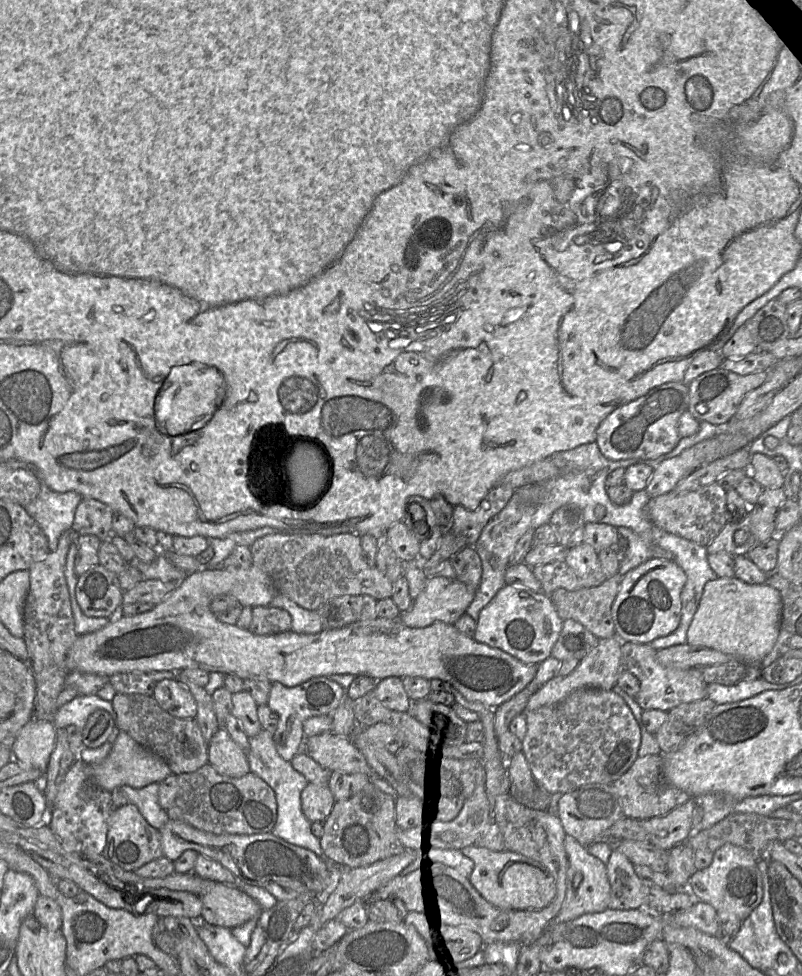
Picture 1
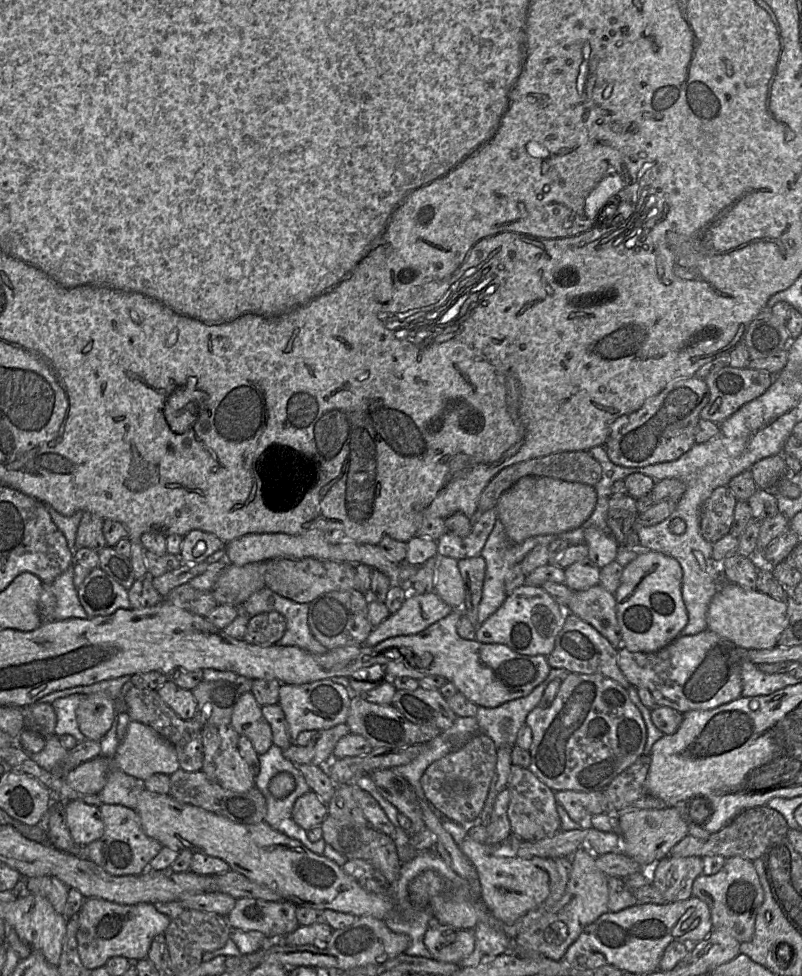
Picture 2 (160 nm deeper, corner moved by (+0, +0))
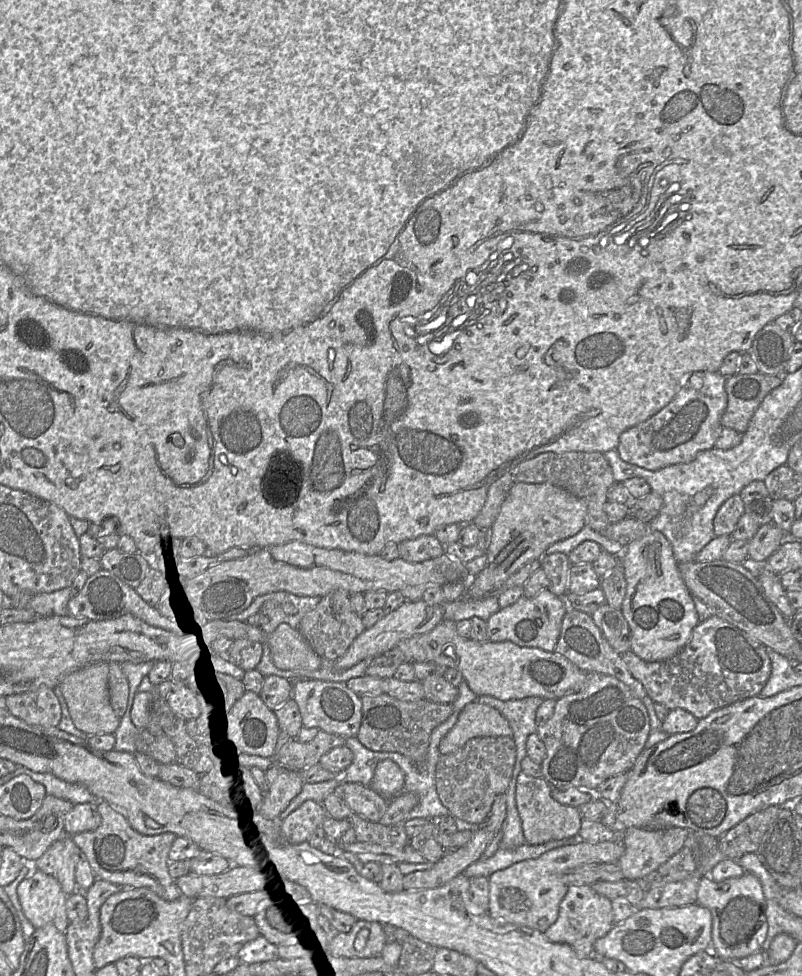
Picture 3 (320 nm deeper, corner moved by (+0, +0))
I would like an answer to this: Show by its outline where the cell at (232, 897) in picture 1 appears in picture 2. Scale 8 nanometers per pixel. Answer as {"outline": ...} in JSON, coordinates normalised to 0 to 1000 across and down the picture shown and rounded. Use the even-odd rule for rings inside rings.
{"outline":[[[300,920],[283,941],[291,952],[323,954],[335,964],[344,964],[373,950],[369,932],[370,928],[360,923]]]}

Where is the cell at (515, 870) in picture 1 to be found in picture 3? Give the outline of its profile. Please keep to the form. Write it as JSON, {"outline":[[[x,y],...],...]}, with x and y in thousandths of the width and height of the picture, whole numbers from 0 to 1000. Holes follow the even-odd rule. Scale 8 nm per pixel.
{"outline":[[[774,862],[736,865],[723,863],[688,870],[671,879],[652,881],[618,892],[608,899],[608,938],[635,948],[646,948],[678,956],[696,941],[697,928],[708,908],[701,903],[706,891],[731,885],[769,884],[778,874]]]}

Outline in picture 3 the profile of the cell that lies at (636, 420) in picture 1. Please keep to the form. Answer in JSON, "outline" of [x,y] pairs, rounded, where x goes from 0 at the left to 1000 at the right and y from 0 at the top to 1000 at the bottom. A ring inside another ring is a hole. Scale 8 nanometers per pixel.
{"outline":[[[895,380],[864,381],[828,418],[776,443],[768,458],[773,469],[784,475],[817,483],[860,473],[870,464],[889,459],[900,440],[899,427],[906,417],[904,391],[905,386]]]}

